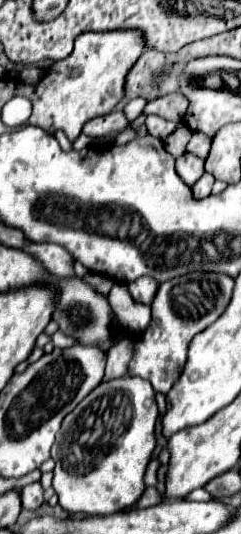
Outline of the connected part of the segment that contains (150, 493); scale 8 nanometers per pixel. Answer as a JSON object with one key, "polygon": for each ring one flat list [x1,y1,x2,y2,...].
{"polygon":[[146,488,146,490,144,490,144,496,140,496,140,500,138,500,132,508,148,508,148,506,158,504,160,500,162,500,162,498,160,498,160,494,158,494,156,488]]}

